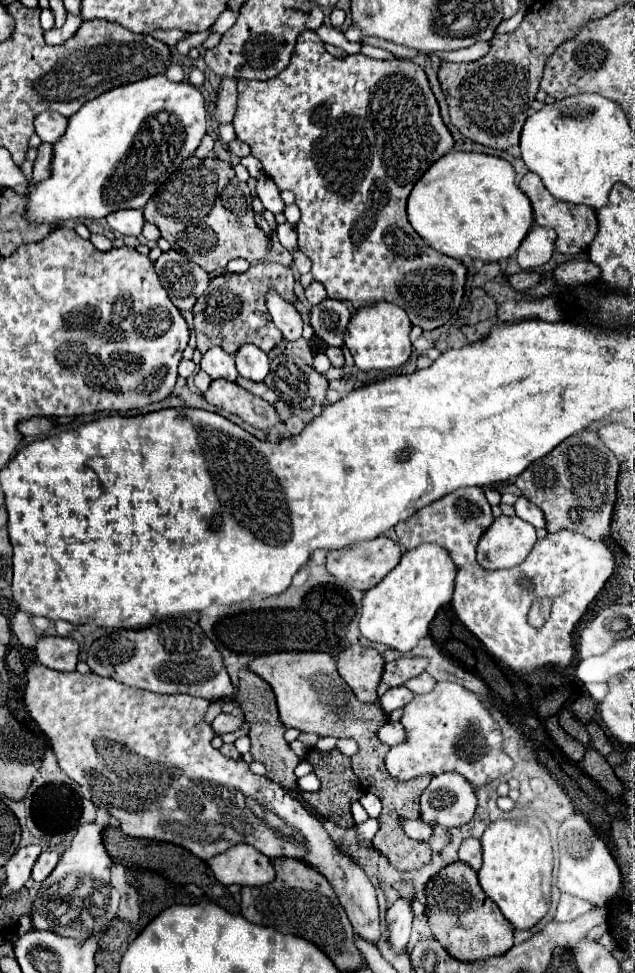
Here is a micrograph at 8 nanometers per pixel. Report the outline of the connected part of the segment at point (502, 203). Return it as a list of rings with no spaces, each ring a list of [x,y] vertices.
[[[448,152],[440,160],[436,160],[428,168],[428,172],[414,184],[408,198],[408,220],[428,246],[450,258],[460,260],[462,256],[470,256],[482,262],[496,262],[502,258],[510,258],[518,250],[520,242],[532,226],[532,208],[530,200],[516,186],[516,174],[510,162],[490,154]]]

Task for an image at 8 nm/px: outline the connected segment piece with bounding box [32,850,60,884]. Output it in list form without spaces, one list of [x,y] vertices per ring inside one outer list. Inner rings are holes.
[[[44,850],[44,852],[38,856],[38,860],[36,860],[34,868],[32,868],[32,878],[34,878],[36,884],[40,884],[40,882],[56,868],[58,858],[60,858],[60,856],[58,856],[56,852],[52,852],[52,850]]]

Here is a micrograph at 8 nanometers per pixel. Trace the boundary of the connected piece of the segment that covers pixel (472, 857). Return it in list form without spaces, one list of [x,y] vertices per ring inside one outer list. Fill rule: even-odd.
[[[466,838],[460,844],[460,852],[458,854],[460,854],[460,860],[466,862],[474,870],[478,870],[482,866],[482,846],[480,846],[478,838]]]

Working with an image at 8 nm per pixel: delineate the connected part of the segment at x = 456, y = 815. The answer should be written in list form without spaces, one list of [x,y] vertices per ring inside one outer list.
[[[456,772],[434,776],[420,796],[420,820],[430,826],[462,826],[472,820],[476,794]]]

